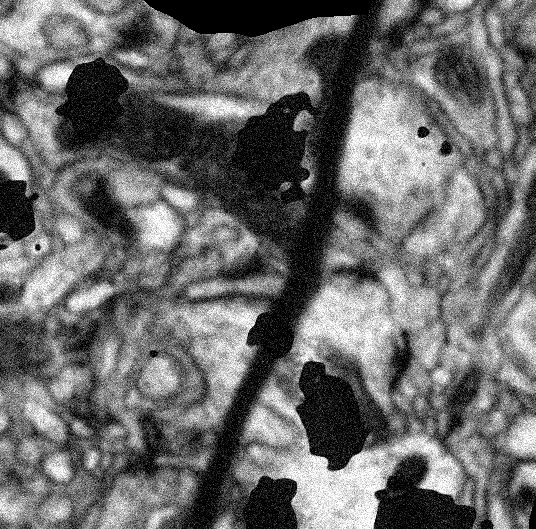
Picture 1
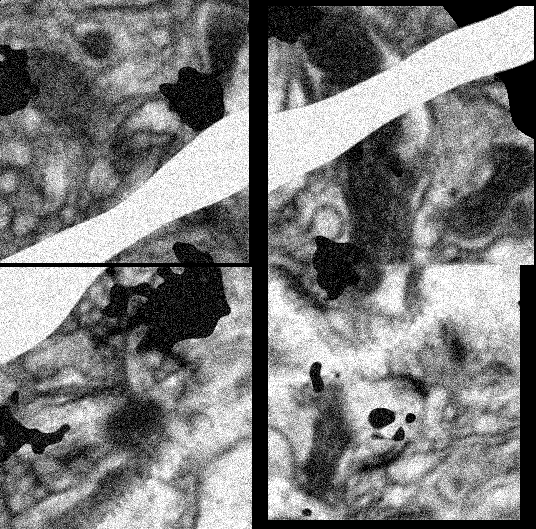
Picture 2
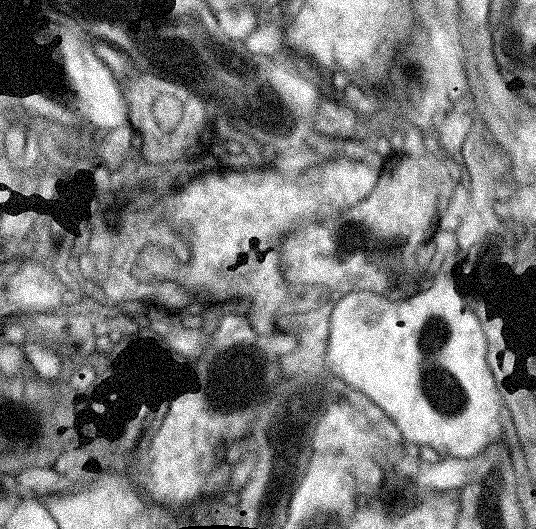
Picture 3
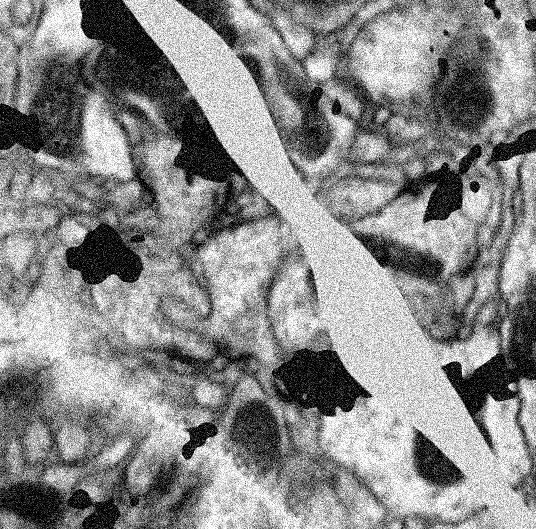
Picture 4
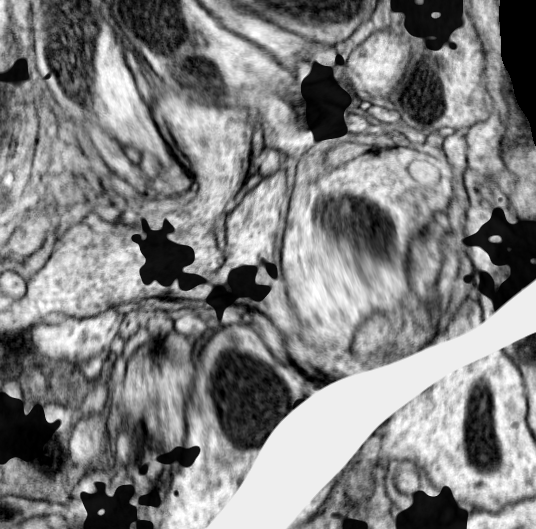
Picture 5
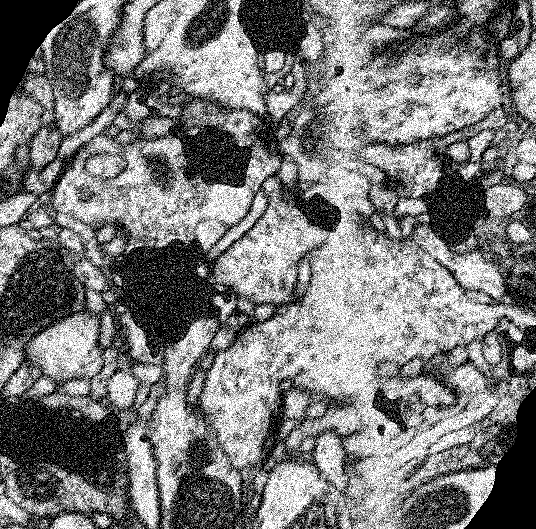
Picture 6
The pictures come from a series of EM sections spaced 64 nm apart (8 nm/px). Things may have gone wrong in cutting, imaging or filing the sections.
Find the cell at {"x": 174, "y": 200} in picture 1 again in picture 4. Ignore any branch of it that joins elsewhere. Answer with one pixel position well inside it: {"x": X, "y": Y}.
{"x": 129, "y": 121}

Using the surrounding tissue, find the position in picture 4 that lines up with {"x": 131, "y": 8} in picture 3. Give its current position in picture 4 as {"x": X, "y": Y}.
{"x": 158, "y": 72}

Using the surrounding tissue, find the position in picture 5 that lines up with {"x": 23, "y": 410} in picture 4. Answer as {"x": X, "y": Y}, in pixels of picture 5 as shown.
{"x": 14, "y": 356}

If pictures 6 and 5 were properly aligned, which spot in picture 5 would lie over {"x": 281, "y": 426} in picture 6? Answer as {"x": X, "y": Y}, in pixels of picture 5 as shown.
{"x": 171, "y": 156}

